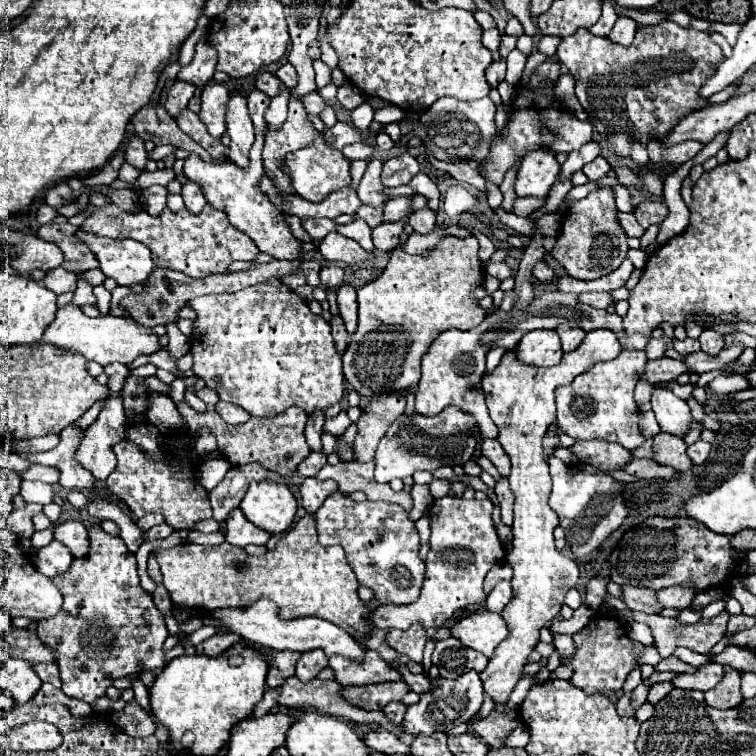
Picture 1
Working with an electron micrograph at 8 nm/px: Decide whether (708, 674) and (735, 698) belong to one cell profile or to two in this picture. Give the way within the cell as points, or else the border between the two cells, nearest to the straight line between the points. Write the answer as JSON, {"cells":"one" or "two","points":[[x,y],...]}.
{"cells":"two","points":[[703,692],[709,691],[709,689],[716,687],[723,680],[725,673]]}

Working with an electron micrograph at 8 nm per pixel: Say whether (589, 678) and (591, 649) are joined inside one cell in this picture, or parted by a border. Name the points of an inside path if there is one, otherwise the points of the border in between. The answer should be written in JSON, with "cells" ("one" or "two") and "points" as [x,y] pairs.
{"cells":"one","points":[[586,662]]}

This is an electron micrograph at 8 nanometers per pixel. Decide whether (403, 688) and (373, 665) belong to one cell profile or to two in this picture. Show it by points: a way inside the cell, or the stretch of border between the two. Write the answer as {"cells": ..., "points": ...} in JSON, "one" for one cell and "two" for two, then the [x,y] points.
{"cells":"two","points":[[344,688],[352,686],[374,685],[375,683],[400,681],[402,678]]}

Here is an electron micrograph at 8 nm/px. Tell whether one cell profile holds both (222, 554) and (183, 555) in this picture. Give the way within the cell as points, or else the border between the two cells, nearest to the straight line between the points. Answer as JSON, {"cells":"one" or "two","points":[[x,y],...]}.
{"cells":"one","points":[[203,562]]}

